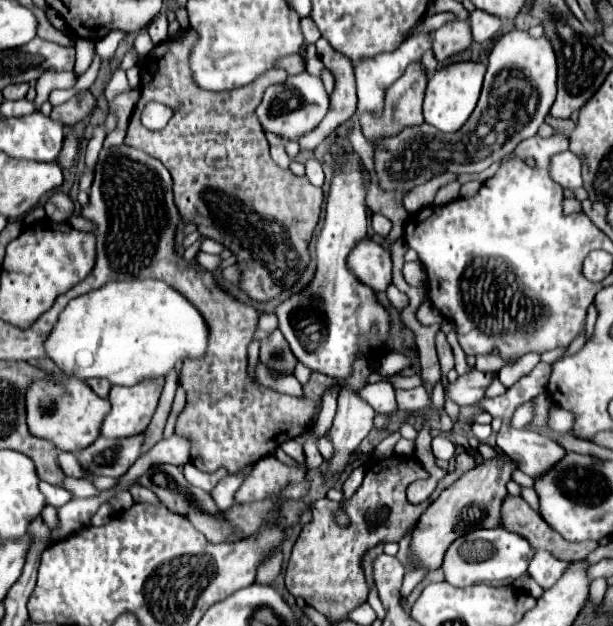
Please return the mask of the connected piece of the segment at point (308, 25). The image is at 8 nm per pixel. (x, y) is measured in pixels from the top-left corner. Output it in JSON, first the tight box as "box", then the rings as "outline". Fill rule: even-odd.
{"box":[301,16,321,44],"outline":[[[309,16],[301,18],[301,32],[303,32],[307,44],[315,44],[319,40],[319,36],[321,36],[319,30],[317,30],[317,26],[315,26],[315,22]]]}

